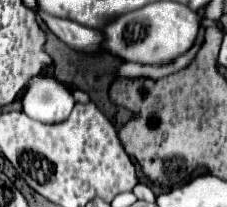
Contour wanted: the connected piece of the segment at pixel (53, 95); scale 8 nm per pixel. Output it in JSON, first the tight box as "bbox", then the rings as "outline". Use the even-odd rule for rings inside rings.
{"bbox":[21,76,75,124],"outline":[[[35,76],[27,84],[27,92],[21,100],[23,112],[43,124],[57,124],[69,118],[75,100],[71,92],[49,76]]]}

